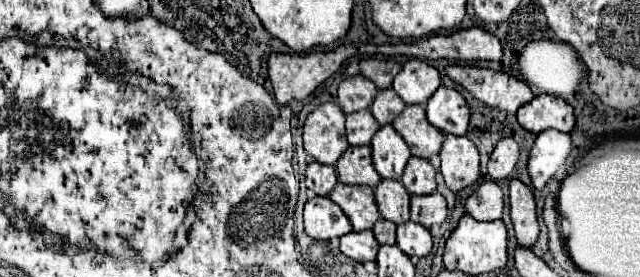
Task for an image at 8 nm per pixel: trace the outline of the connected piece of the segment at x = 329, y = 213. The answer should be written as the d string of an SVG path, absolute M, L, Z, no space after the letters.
M313 197L305 203L305 233L317 241L329 241L351 233L351 223L337 203L329 197Z

